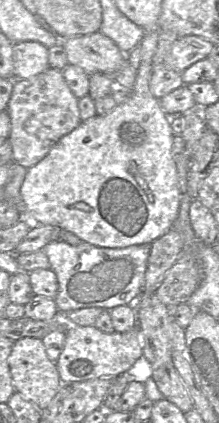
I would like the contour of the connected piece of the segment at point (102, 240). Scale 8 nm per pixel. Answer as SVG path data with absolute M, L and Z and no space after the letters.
M158 28L146 31L138 46L141 61L135 85L125 103L116 105L105 115L81 121L77 128L52 147L43 160L27 170L20 189L26 219L33 224L67 230L83 242L104 248L150 245L174 226L181 201L177 169L172 157L174 132L171 117L163 111L149 86L157 43Z

